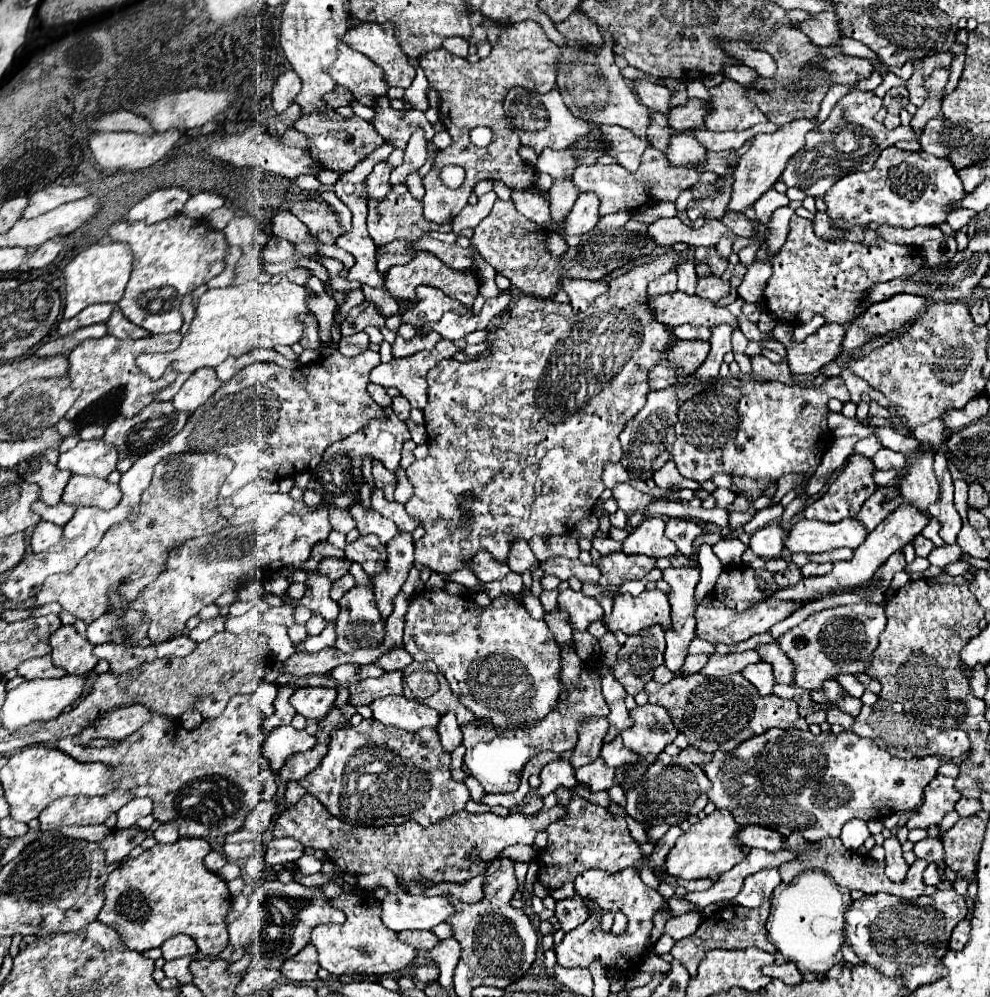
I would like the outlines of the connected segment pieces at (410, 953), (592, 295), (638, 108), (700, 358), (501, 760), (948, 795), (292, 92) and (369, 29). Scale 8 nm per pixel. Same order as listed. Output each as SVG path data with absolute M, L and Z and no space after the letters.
M370 890L342 892L336 898L330 898L330 904L346 914L344 924L332 924L328 928L314 928L310 944L318 950L318 962L324 970L336 976L354 976L354 974L392 974L414 962L420 948L400 940L398 932L386 928L380 920L382 902Z
M562 278L562 288L570 296L570 306L574 312L584 312L598 296L606 294L606 282L592 282L592 280L570 280Z
M604 34L604 46L600 50L586 52L578 48L562 48L556 88L560 90L574 116L596 124L620 124L622 128L632 130L638 138L648 140L646 128L650 124L650 112L646 106L640 104L636 92L620 74L620 68L614 62L612 46L612 36Z
M678 340L668 352L668 362L676 368L682 368L690 376L706 360L708 352L710 352L710 344L704 340L692 340L692 342Z
M582 672L580 686L582 688L568 686L568 690L570 690L568 704L558 702L556 710L552 710L542 722L538 722L536 726L532 726L526 732L518 730L518 732L496 736L492 726L488 726L486 732L482 732L478 726L488 724L486 720L476 720L470 726L462 726L462 734L464 734L462 744L466 746L464 772L468 776L476 778L482 784L486 794L514 792L520 784L521 773L526 766L526 762L530 758L534 758L540 750L554 750L554 752L562 754L564 750L574 748L574 742L578 742L578 726L582 726L582 722L586 722L586 718L608 716L608 706L602 698L598 674L596 672Z
M936 776L934 782L930 782L930 786L926 786L924 802L908 818L906 828L916 830L916 828L928 828L932 824L940 824L944 814L952 812L958 800L960 800L960 794L954 788L954 778Z
M286 70L278 78L278 82L276 82L274 90L272 90L272 106L274 106L278 116L294 102L298 92L300 92L300 78L296 76L294 70Z
M362 22L350 28L342 36L342 42L350 44L354 50L366 54L370 60L382 66L388 86L408 88L412 84L416 70L410 64L410 58L402 54L402 46L398 46L392 22L384 24Z

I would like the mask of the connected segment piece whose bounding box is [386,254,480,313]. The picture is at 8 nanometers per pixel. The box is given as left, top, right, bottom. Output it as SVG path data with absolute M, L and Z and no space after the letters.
M416 254L416 258L404 266L392 266L386 272L386 288L388 292L400 302L400 312L404 312L406 304L410 304L410 300L414 300L414 288L418 284L426 284L426 286L434 286L440 288L446 296L460 300L464 306L472 306L474 298L478 296L478 276L472 270L450 270L450 266L446 266L444 262L438 262L438 258L434 258L434 254Z

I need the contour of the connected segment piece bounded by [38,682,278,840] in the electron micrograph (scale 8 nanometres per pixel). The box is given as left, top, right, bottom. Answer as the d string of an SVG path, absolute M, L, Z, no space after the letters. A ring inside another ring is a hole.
M262 682L256 692L234 696L218 718L204 720L200 728L190 732L180 730L180 722L170 724L168 716L152 714L152 720L144 724L142 730L130 734L116 746L82 746L76 744L74 736L56 740L56 748L78 762L104 762L124 774L120 788L108 796L66 796L54 800L38 818L40 830L46 832L60 826L102 824L126 802L140 796L152 798L152 816L158 822L174 822L182 838L210 840L240 830L246 814L250 814L258 802L272 800L276 792L270 762L262 758L262 722L274 712L272 702L276 690L274 682ZM234 806L240 806L240 810Z

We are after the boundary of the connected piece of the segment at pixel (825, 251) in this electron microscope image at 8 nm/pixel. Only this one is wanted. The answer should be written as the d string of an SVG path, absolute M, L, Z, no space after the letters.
M794 214L790 220L790 232L788 232L786 244L772 258L772 276L764 288L764 304L770 314L774 314L778 320L788 324L810 320L816 314L826 316L826 322L846 324L854 316L854 310L864 290L868 290L872 284L878 284L878 282L888 282L896 278L906 280L912 274L916 274L920 266L922 266L922 256L918 254L916 246L898 246L884 240L878 246L864 246L860 242L850 242L850 240L826 242L814 234L812 220L806 220Z

